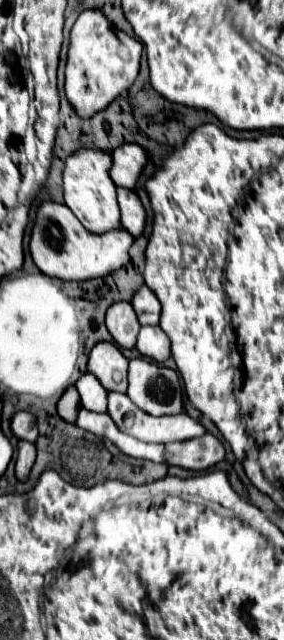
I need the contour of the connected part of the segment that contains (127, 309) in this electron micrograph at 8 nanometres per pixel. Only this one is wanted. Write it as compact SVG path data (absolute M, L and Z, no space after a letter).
M117 302L107 310L105 316L107 328L115 340L115 344L123 348L135 348L141 324L135 316L135 310L129 302Z

